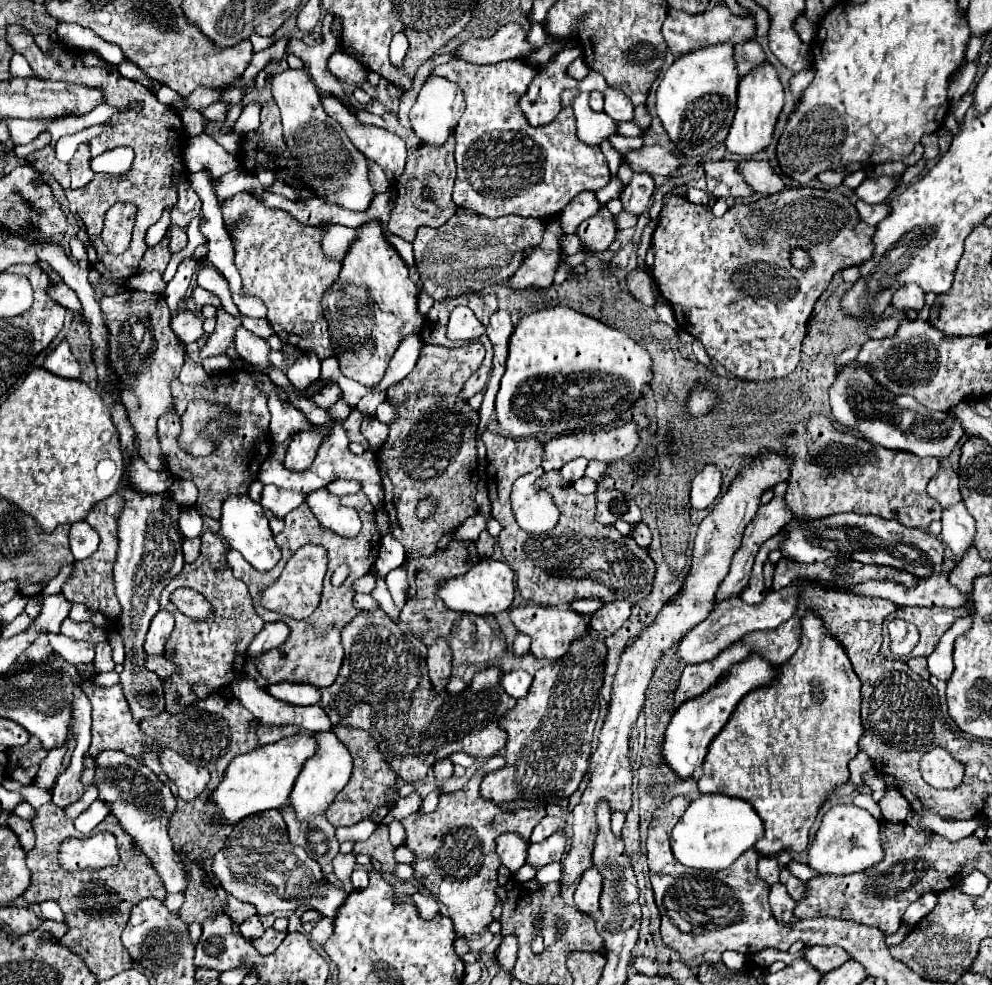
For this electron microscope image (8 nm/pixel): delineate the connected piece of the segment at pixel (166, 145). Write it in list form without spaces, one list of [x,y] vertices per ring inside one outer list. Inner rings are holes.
[[[9,26],[6,39],[14,48],[16,53],[28,60],[30,68],[34,70],[34,74],[38,78],[46,78],[46,80],[66,80],[66,82],[74,82],[74,84],[86,84],[88,88],[102,88],[104,94],[104,104],[116,106],[114,116],[104,122],[104,132],[96,138],[92,138],[89,142],[91,155],[96,157],[106,150],[117,146],[130,146],[136,152],[132,170],[120,176],[110,176],[110,174],[96,174],[96,178],[92,182],[88,182],[84,188],[72,190],[70,188],[70,172],[68,172],[68,164],[62,164],[56,154],[54,148],[46,146],[42,150],[36,150],[32,154],[26,156],[26,162],[34,168],[38,168],[40,172],[48,172],[52,174],[60,186],[66,192],[66,198],[70,202],[70,212],[78,218],[80,222],[80,232],[78,232],[78,240],[86,246],[88,252],[88,260],[92,264],[92,268],[96,268],[104,278],[110,280],[128,280],[130,276],[136,274],[138,270],[138,262],[142,258],[142,254],[146,252],[146,242],[144,242],[144,234],[148,230],[148,226],[152,226],[154,222],[160,220],[160,216],[164,214],[166,208],[176,204],[178,198],[178,184],[186,182],[190,172],[184,166],[184,158],[182,158],[182,150],[188,144],[188,134],[184,130],[184,124],[180,120],[180,114],[172,108],[162,104],[156,94],[142,86],[140,82],[128,80],[124,78],[116,68],[100,68],[100,66],[86,66],[82,62],[82,52],[80,50],[72,50],[66,48],[64,44],[54,44],[54,48],[50,48],[50,52],[42,52],[36,44],[30,44],[30,32],[26,32],[24,28],[16,28]],[[130,104],[140,104],[140,110],[132,110],[128,108]],[[116,202],[132,202],[138,210],[136,210],[136,222],[134,222],[134,232],[132,232],[132,242],[130,248],[124,254],[112,254],[108,252],[108,248],[102,244],[100,232],[102,232],[102,222],[104,222],[104,214],[106,210],[116,204]]]

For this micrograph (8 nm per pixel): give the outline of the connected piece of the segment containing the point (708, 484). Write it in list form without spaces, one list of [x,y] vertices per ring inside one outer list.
[[[714,464],[704,466],[702,472],[698,472],[692,480],[692,492],[690,492],[690,504],[696,510],[708,508],[720,494],[722,474]]]

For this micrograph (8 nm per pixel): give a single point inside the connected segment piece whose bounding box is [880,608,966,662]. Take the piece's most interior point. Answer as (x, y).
(931, 622)

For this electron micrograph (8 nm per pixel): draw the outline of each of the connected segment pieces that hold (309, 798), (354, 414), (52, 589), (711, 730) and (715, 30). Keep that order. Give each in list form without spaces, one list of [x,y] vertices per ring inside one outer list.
[[[318,732],[316,742],[318,742],[318,750],[310,760],[306,760],[288,798],[288,806],[294,810],[294,816],[298,822],[312,818],[312,816],[326,814],[326,808],[330,808],[334,796],[344,788],[352,772],[352,756],[332,732]]]
[[[356,408],[350,413],[348,418],[341,422],[348,433],[348,438],[350,442],[358,442],[364,446],[364,450],[369,449],[368,441],[362,436],[360,432],[360,425],[363,420],[363,415],[356,410]]]
[[[72,564],[70,566],[64,566],[62,570],[60,570],[60,574],[50,582],[50,584],[46,584],[46,588],[40,592],[42,596],[50,596],[50,594],[58,594],[60,592],[60,588],[62,588],[62,584],[68,580],[68,576],[70,576],[70,572],[72,572]]]
[[[758,654],[750,656],[744,662],[734,664],[726,676],[722,680],[718,680],[718,684],[714,688],[710,688],[708,692],[704,692],[698,698],[692,698],[688,702],[684,702],[672,716],[672,720],[666,726],[666,732],[662,736],[660,742],[660,756],[662,762],[676,772],[680,778],[688,778],[692,776],[704,762],[706,756],[706,748],[710,744],[710,740],[722,730],[722,726],[726,724],[728,716],[732,714],[734,706],[740,702],[740,698],[744,694],[748,694],[754,688],[766,686],[770,684],[770,680],[774,678],[774,668],[772,664],[768,664],[764,658],[760,658]]]
[[[716,4],[712,10],[706,10],[696,16],[688,16],[686,12],[674,12],[670,10],[664,24],[662,24],[662,36],[668,44],[668,50],[674,56],[682,56],[690,50],[698,50],[702,46],[710,44],[738,44],[748,38],[754,38],[754,18],[740,18],[730,14],[726,4]]]

